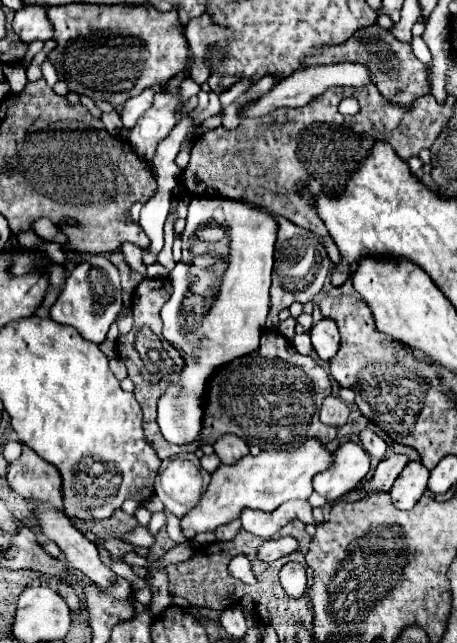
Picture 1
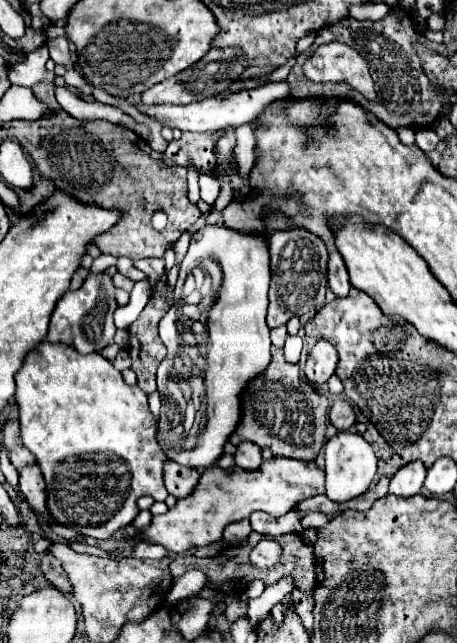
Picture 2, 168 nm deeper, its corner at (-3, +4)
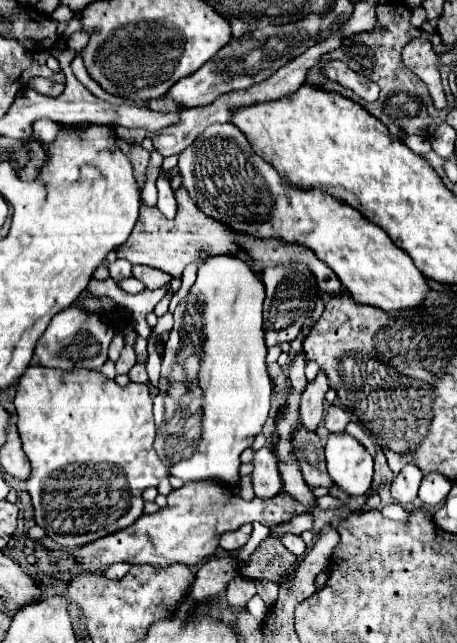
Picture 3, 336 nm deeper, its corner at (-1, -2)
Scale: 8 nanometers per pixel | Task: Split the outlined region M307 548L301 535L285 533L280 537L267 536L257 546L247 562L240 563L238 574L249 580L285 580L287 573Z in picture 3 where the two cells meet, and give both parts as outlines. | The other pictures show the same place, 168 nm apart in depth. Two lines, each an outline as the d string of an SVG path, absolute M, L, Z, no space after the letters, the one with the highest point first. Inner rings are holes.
M285 533L278 537L278 541L285 546L286 550L290 550L290 552L293 552L299 558L304 557L306 554L306 544L301 535Z
M267 536L257 546L247 562L240 563L238 574L249 580L285 580L287 573L299 557L295 556L290 550L278 541L278 537Z

